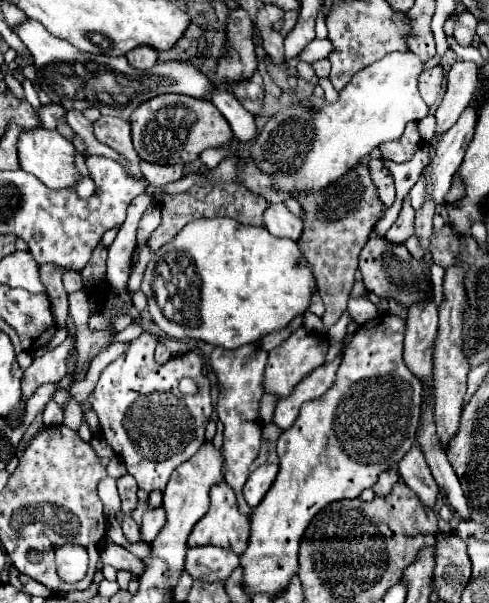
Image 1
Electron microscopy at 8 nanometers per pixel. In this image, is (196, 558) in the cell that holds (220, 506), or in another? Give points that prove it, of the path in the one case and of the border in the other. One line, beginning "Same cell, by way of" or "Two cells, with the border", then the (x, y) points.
Two cells, with the border (188, 548), (197, 548), (205, 545), (216, 545), (219, 547), (226, 547), (232, 549), (235, 553), (238, 553), (240, 556)

